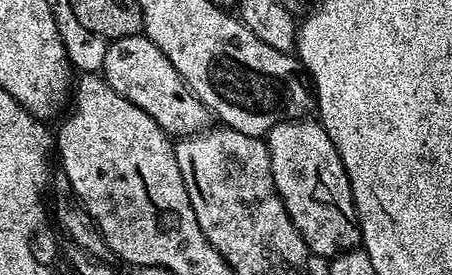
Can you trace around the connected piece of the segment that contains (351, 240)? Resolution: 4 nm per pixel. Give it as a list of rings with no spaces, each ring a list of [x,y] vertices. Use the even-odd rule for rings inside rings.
[[[312,118],[283,120],[267,133],[265,141],[270,150],[272,178],[278,197],[282,199],[282,205],[288,210],[296,230],[304,238],[311,253],[315,257],[333,258],[341,256],[343,252],[355,251],[361,245],[362,231],[358,225],[358,211],[352,198],[352,186],[348,182],[344,162],[321,123]]]

